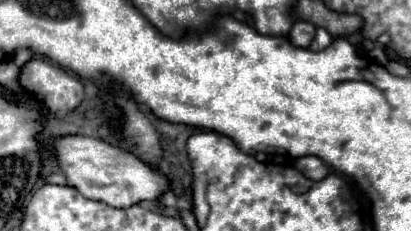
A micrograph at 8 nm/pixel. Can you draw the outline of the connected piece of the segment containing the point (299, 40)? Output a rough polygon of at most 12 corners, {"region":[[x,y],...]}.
{"region":[[296,20],[288,38],[294,46],[308,48],[316,34],[310,22]]}

